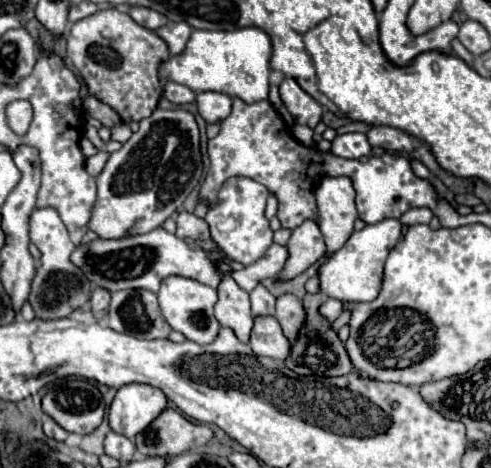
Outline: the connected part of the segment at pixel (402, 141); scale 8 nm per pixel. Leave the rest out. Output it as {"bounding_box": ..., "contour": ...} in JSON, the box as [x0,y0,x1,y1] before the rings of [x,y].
{"bounding_box":[366,126,414,152],"contour":[[[372,126],[372,130],[366,134],[372,146],[380,146],[388,152],[412,152],[414,144],[412,138],[398,128],[392,126]]]}

